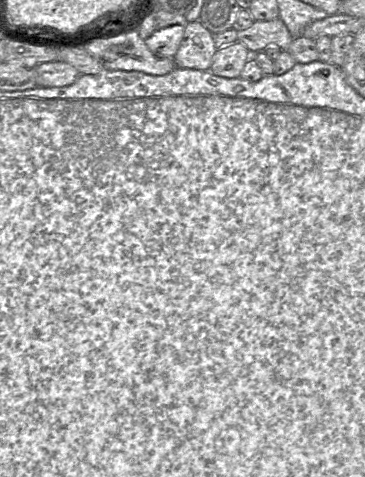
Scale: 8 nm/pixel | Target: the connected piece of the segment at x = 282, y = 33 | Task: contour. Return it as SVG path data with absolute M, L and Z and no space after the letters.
M278 17L272 21L254 21L247 29L237 29L238 41L253 55L269 45L277 45L282 51L290 46L293 37Z

